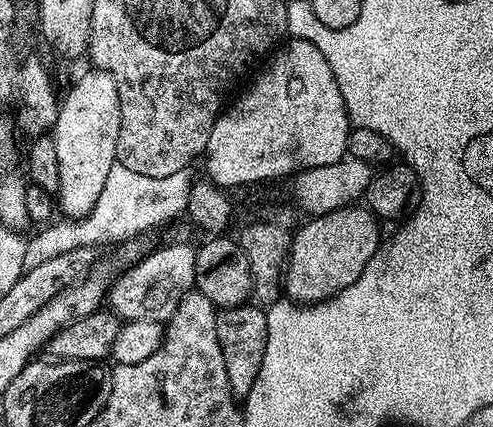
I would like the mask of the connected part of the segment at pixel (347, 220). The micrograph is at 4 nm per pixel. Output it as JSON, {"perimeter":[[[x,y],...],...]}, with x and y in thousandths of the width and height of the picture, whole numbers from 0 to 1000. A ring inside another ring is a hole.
{"perimeter":[[[726,478],[696,482],[663,501],[639,501],[621,518],[629,520],[594,541],[576,635],[576,689],[598,712],[653,707],[706,674],[706,665],[738,637],[746,609],[769,593],[777,564],[767,541],[769,513]]]}

